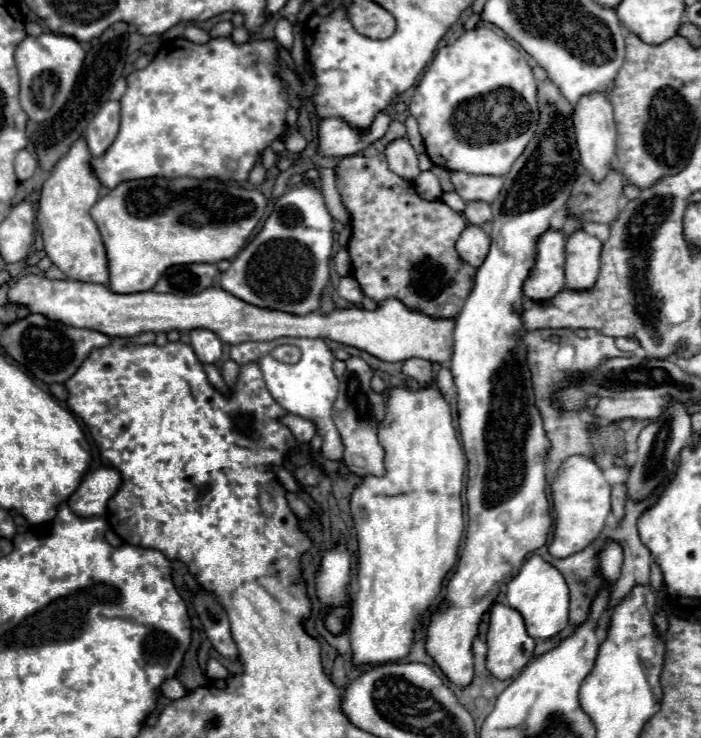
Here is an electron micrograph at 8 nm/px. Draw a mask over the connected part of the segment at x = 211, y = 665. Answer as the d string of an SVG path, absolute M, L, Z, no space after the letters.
M210 658L207 663L207 676L212 680L226 680L231 674L218 660Z

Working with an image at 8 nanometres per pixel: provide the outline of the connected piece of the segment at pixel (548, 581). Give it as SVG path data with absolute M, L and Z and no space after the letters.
M532 555L520 569L520 573L508 583L506 589L508 605L522 613L528 635L534 639L548 639L560 633L568 623L568 585L558 569L546 563L542 557Z

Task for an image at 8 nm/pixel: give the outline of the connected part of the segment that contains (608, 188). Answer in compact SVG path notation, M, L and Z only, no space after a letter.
M610 169L604 181L594 181L590 175L578 177L572 191L572 211L588 221L612 223L618 217L618 199L624 189L624 175Z

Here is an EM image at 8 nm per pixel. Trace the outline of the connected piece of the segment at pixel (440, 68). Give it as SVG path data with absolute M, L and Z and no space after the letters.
M480 23L476 29L466 31L452 45L442 47L424 73L408 111L418 121L426 153L434 165L446 167L450 171L502 177L510 171L512 163L524 153L526 145L534 137L540 119L536 99L538 83L522 51L510 45L508 40L510 38L505 33L494 33L490 27Z

